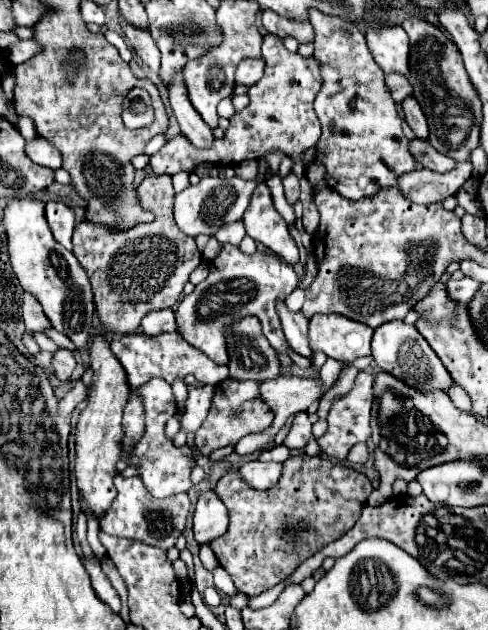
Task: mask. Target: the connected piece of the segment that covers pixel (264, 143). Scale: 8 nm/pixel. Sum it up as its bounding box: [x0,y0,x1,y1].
[150,35,320,175]

